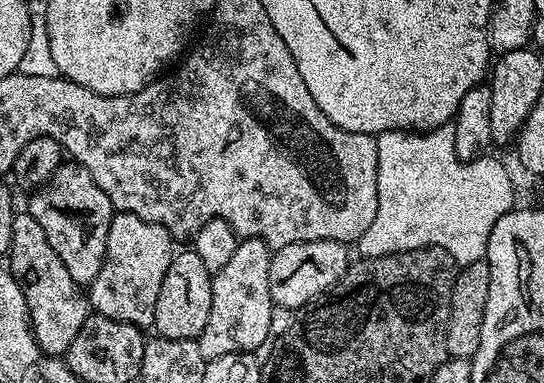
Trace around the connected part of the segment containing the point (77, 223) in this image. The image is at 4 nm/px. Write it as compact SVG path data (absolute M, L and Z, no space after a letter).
M63 162L55 170L55 174L42 188L36 189L27 205L30 216L43 226L43 234L47 234L47 242L51 242L51 250L63 258L63 266L71 273L71 278L82 286L92 284L103 266L103 258L107 250L107 234L115 215L113 203L99 190L95 178L76 162Z

